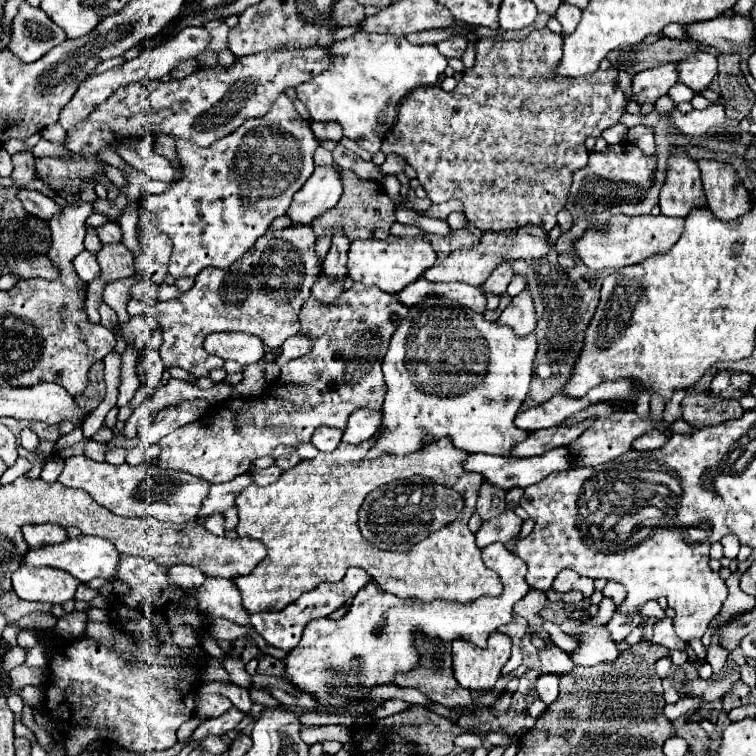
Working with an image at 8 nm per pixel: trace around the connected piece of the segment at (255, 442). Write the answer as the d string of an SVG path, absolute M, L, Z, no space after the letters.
M363 284L343 290L331 304L305 300L299 320L301 332L313 344L311 352L283 364L279 378L261 396L217 402L207 416L165 436L159 442L159 468L185 470L211 484L229 482L249 472L255 458L269 456L279 444L297 448L311 442L313 432L321 426L343 430L357 408L379 410L387 390L381 360L395 332L395 316L405 318L407 308L393 294Z

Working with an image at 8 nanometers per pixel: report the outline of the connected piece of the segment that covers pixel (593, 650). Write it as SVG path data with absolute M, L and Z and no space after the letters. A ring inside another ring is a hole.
M592 605L585 609L587 616L569 620L561 628L563 632L577 636L579 646L571 652L571 660L575 666L595 666L601 662L611 662L619 656L619 650L615 642L611 640L607 632L607 624L589 624L598 613L599 606ZM599 644L611 644L611 646L599 646Z

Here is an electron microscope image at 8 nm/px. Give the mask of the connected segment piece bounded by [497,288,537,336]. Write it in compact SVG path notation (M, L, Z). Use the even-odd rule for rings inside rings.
M525 288L521 294L517 294L511 304L501 312L497 322L511 326L517 336L527 336L529 332L533 332L537 326L537 316L531 292Z

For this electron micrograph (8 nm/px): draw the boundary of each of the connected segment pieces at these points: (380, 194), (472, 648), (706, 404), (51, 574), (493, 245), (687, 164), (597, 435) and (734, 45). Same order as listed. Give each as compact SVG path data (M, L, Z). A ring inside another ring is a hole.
M347 170L347 178L345 178L345 174L341 174L341 176L343 176L343 186L345 188L343 188L343 196L341 196L335 212L343 214L341 206L343 208L349 206L349 218L341 216L341 218L345 218L345 224L343 224L341 232L345 232L349 236L349 240L357 240L357 238L351 238L355 234L361 240L365 240L365 238L387 238L389 236L389 228L395 222L395 204L393 204L393 200L385 194L385 190L379 184L361 180L351 170ZM347 220L349 220L349 224L347 224ZM347 230L351 230L351 232L347 232Z
M495 632L487 640L487 648L477 648L475 644L469 644L467 640L455 640L451 644L453 650L453 672L457 682L467 690L493 690L501 668L511 656L511 638L507 634Z
M707 388L687 394L681 402L681 412L683 420L693 426L711 426L741 416L743 408L737 400L717 400L717 396L713 396Z
M21 566L13 574L13 590L23 600L63 604L75 596L81 580L61 572L59 568L29 568Z
M527 226L517 230L505 230L505 232L483 232L477 246L473 246L471 250L463 248L463 250L451 252L443 262L425 270L423 278L427 278L429 282L467 282L471 286L481 286L499 264L511 262L517 258L525 258L525 260L541 258L541 256L547 256L551 250L555 250L555 242L551 242L549 234L539 226Z
M671 146L659 206L665 216L687 216L695 206L705 206L699 166L679 146Z
M619 412L611 418L597 418L583 436L573 442L573 450L579 454L577 466L599 466L631 450L631 444L645 432L655 428L655 420L633 420L631 412Z
M735 14L735 16L719 16L709 22L697 22L687 26L687 34L701 44L713 46L719 54L737 54L741 60L749 60L751 56L751 18Z

